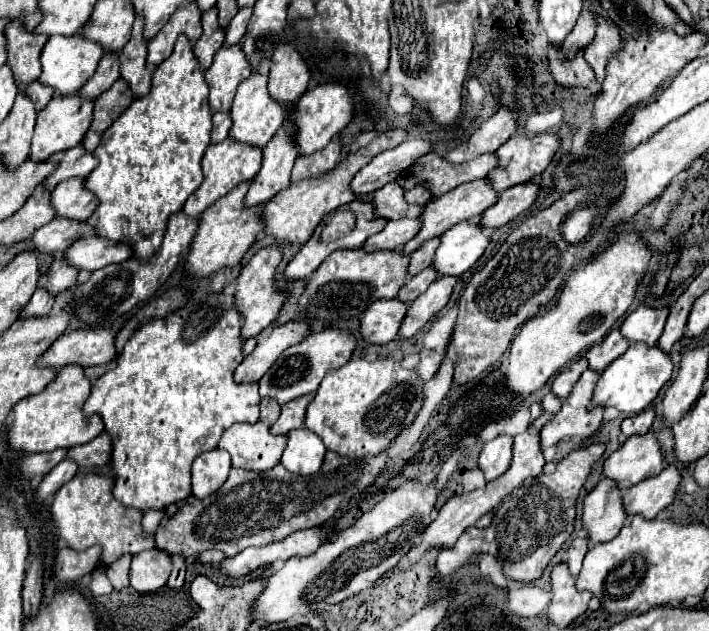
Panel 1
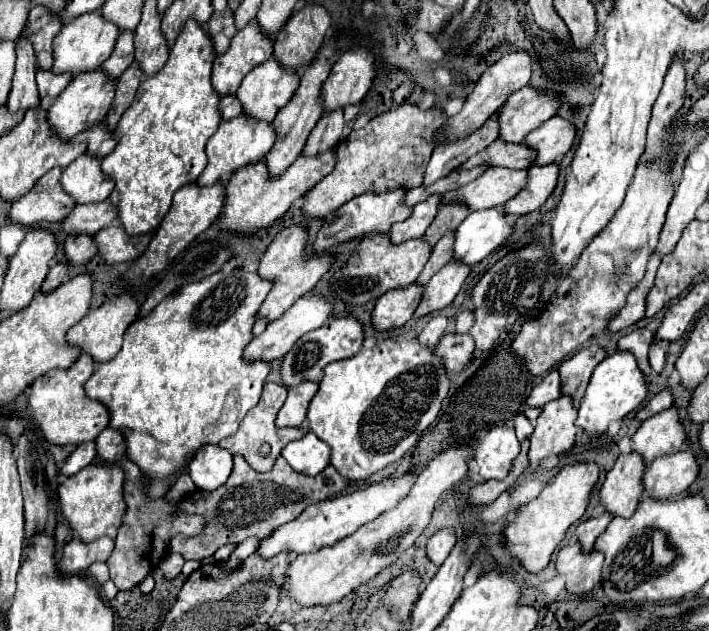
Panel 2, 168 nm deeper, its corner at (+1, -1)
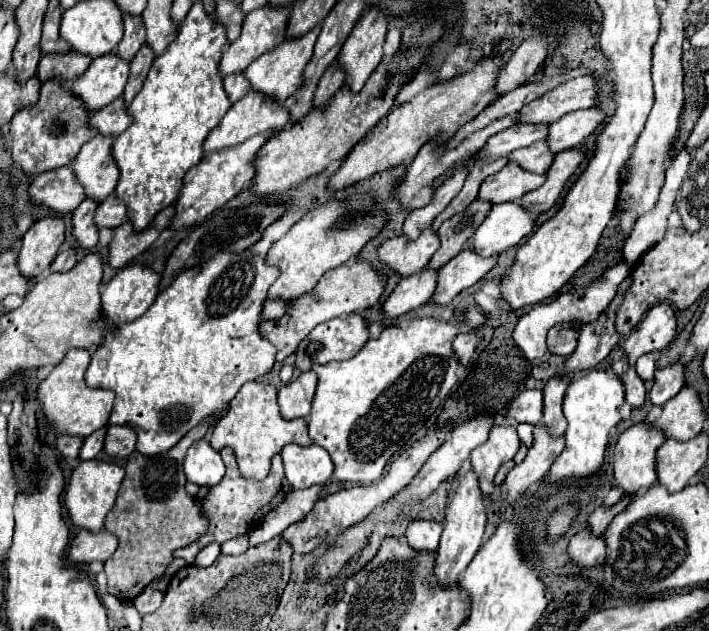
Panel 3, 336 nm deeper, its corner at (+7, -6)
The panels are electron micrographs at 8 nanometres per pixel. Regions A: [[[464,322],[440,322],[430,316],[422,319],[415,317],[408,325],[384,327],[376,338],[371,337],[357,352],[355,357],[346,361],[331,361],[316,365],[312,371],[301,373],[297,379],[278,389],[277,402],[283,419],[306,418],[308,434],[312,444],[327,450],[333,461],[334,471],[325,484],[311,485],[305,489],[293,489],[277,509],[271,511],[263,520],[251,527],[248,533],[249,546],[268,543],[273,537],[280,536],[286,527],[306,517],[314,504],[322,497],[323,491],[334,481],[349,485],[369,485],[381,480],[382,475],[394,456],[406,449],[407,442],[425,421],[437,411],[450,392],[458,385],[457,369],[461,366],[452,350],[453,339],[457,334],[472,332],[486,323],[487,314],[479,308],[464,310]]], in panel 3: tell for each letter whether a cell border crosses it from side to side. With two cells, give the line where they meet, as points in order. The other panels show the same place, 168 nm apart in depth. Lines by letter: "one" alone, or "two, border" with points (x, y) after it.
A: two, border (312, 371), (316, 375), (317, 383), (307, 418)

